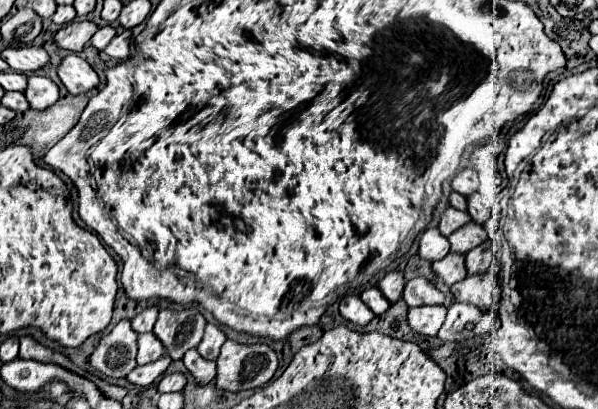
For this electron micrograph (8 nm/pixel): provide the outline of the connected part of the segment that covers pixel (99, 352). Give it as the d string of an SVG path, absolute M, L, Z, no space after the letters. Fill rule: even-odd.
M121 319L107 335L101 337L97 349L91 355L91 365L109 379L125 377L137 363L137 333L131 329L129 319Z

